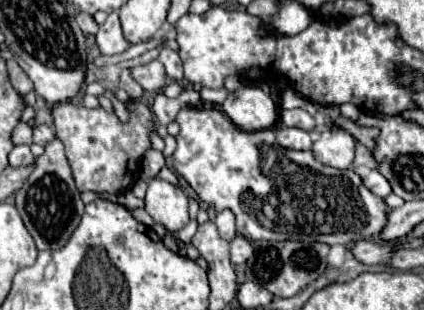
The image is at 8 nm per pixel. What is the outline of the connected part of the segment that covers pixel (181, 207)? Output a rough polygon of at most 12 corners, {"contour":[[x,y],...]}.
{"contour":[[151,179],[145,211],[177,231],[187,225],[187,195]]}

